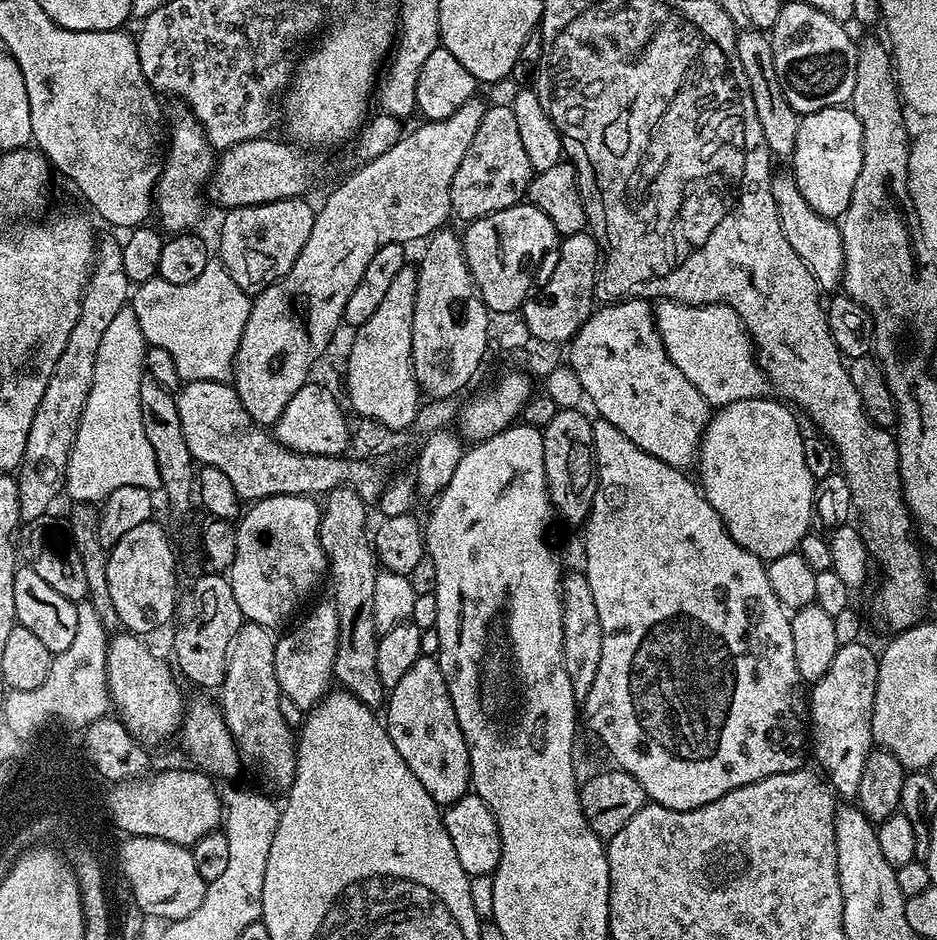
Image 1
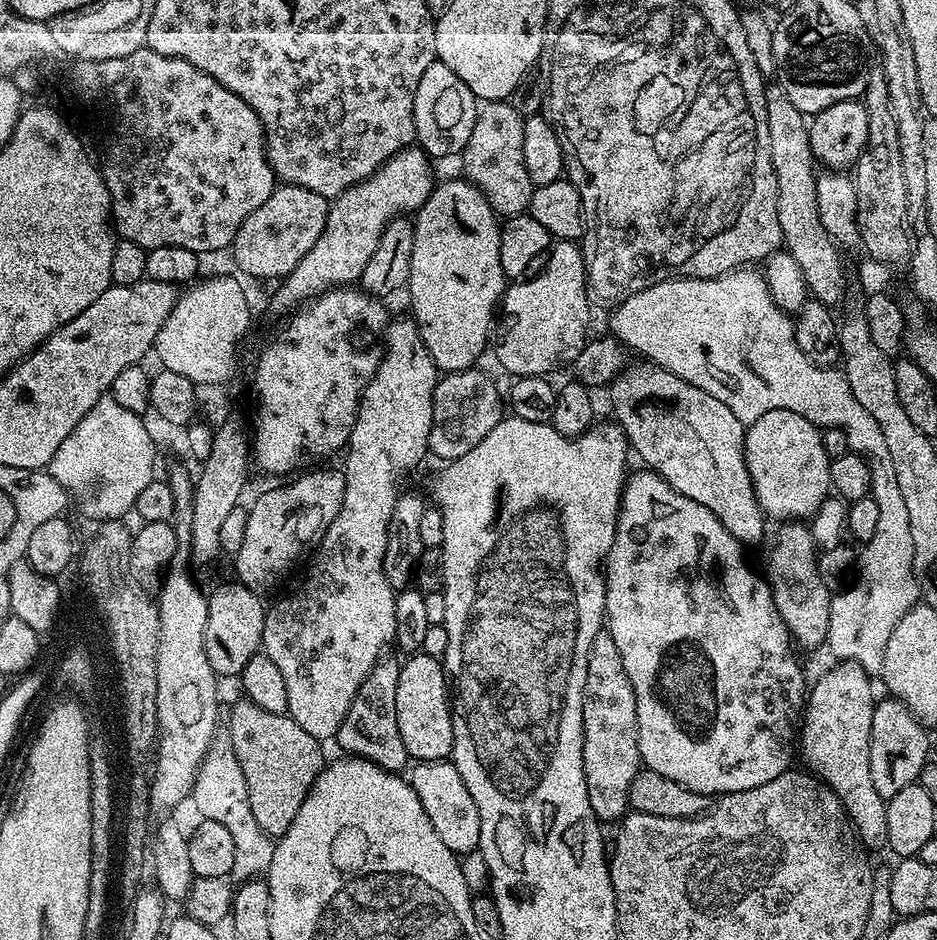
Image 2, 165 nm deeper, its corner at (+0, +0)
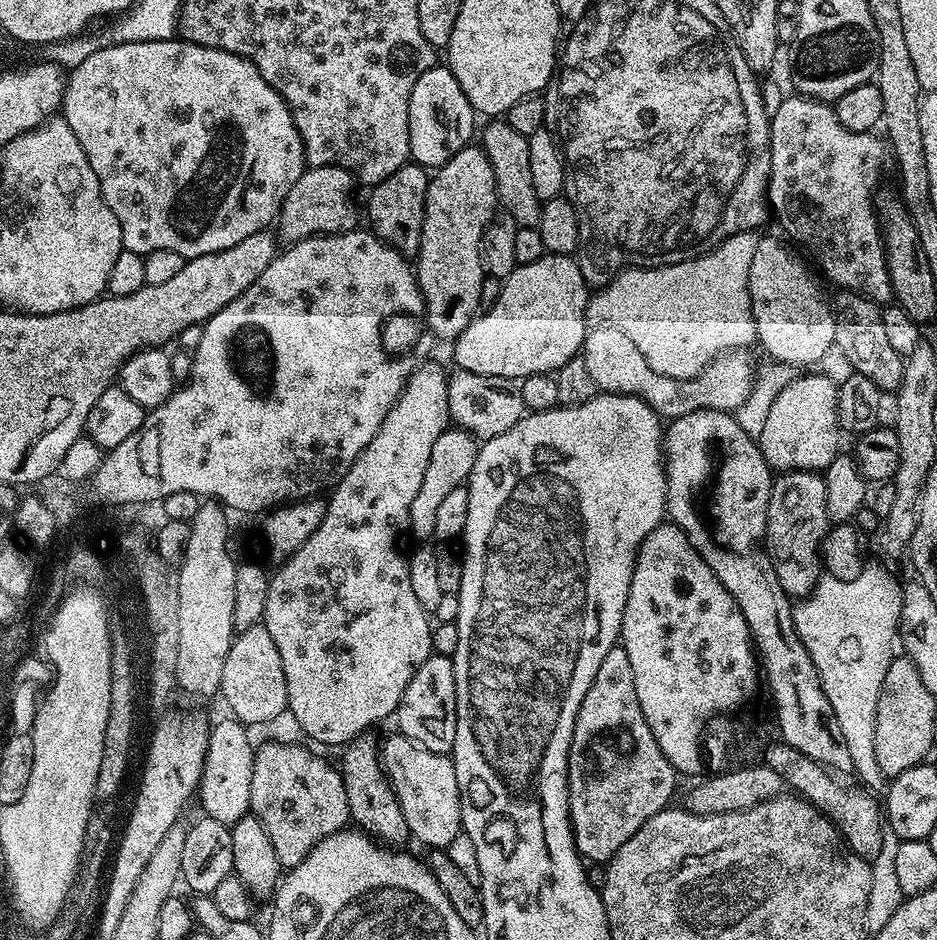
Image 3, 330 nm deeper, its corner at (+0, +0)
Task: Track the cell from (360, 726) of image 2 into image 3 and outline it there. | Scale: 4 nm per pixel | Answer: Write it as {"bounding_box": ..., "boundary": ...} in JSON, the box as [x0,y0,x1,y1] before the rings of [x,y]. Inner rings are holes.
{"bounding_box":[338,734,410,846],"boundary":[[[361,734],[343,745],[338,761],[340,776],[346,786],[346,802],[351,823],[363,830],[373,840],[384,846],[404,846],[409,843],[410,833],[406,826],[406,818],[402,818],[402,810],[398,806],[396,792],[388,781],[388,774],[380,762],[380,744],[372,734]]]}

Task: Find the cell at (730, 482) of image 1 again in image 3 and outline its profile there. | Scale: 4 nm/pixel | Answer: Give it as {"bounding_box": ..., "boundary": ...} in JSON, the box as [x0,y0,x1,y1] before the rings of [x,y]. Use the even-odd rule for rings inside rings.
{"bounding_box":[758,375,842,472],"boundary":[[[797,375],[774,398],[774,406],[763,413],[764,425],[758,432],[760,453],[768,467],[780,472],[820,472],[834,462],[836,456],[841,455],[840,437],[842,431],[838,416],[839,387],[837,381],[832,381],[828,376],[800,376]]]}

